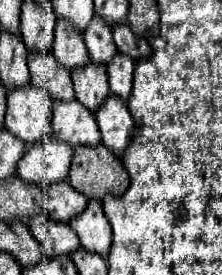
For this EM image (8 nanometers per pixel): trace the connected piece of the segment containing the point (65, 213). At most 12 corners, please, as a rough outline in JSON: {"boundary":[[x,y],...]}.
{"boundary":[[68,180],[48,186],[48,214],[70,222],[86,198]]}

